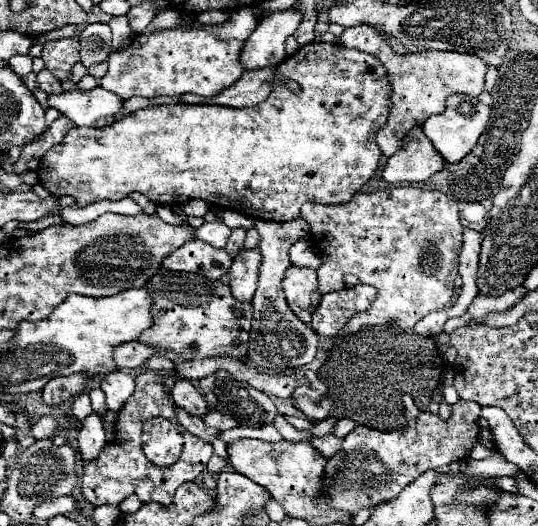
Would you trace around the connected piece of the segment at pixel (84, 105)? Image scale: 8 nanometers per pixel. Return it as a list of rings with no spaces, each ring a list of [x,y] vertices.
[[[96,87],[92,91],[62,91],[56,95],[48,95],[48,107],[58,109],[62,115],[74,121],[74,125],[94,125],[96,119],[106,115],[116,115],[122,109],[124,101],[102,89]]]

